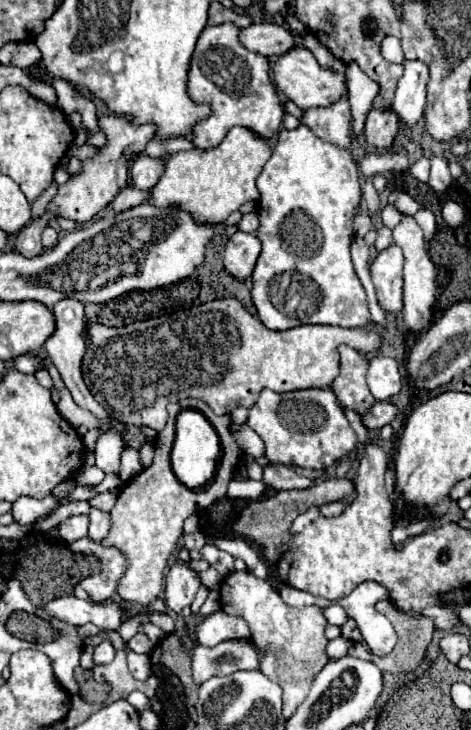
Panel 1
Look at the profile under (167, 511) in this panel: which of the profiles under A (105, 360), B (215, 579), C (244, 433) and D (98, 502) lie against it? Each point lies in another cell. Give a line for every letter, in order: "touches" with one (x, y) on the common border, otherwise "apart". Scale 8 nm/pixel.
A: touches (192, 397)
B: apart
C: touches (236, 440)
D: touches (113, 504)

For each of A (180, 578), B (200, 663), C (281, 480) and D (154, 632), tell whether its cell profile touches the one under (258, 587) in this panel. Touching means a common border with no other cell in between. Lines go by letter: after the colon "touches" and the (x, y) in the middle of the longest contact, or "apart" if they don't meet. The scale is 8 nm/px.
A: apart
B: touches (258, 652)
C: apart
D: apart

